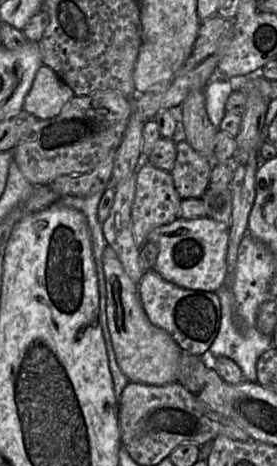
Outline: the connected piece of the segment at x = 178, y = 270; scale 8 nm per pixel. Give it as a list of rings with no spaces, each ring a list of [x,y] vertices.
[[[208,217],[196,218],[190,220],[177,219],[169,225],[157,227],[154,230],[152,230],[148,235],[148,242],[156,242],[160,247],[159,255],[157,257],[153,270],[157,271],[165,280],[174,283],[179,287],[185,289],[216,292],[223,285],[227,274],[226,257],[228,251],[228,239],[229,239],[229,228],[223,225],[222,223],[219,223]]]

